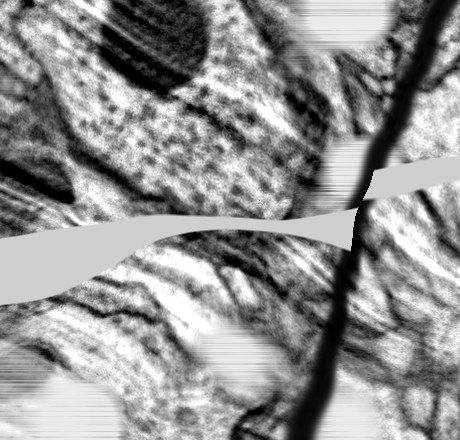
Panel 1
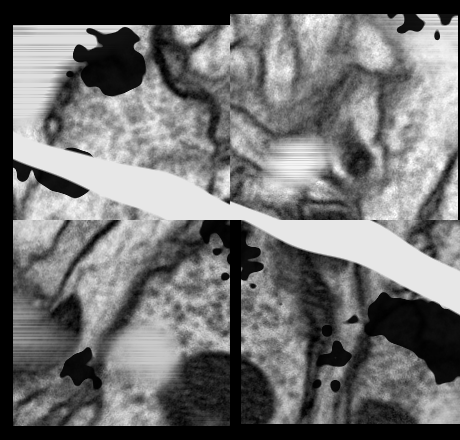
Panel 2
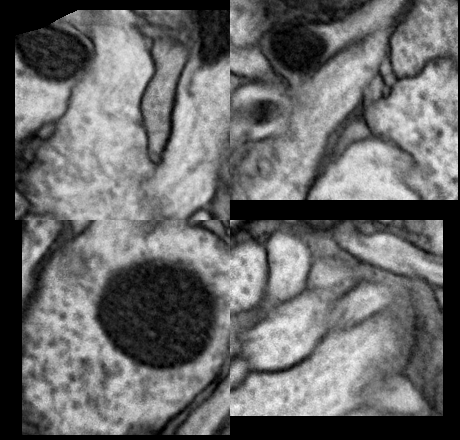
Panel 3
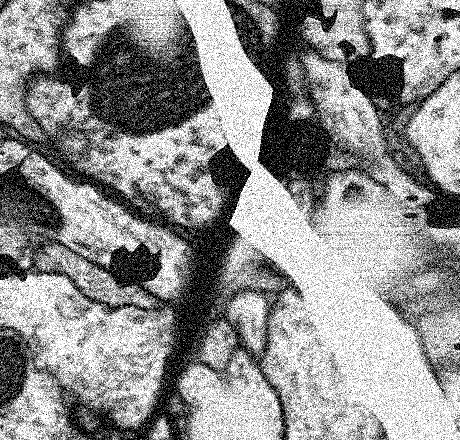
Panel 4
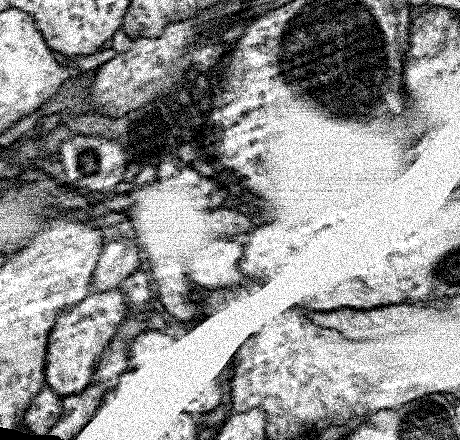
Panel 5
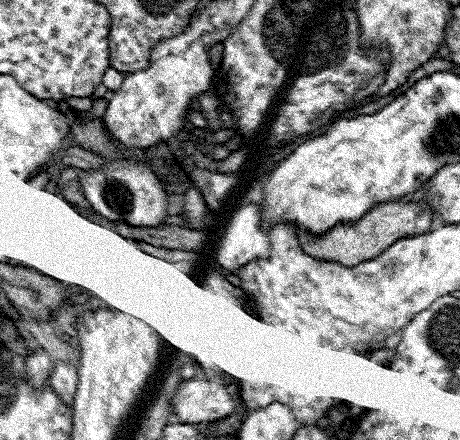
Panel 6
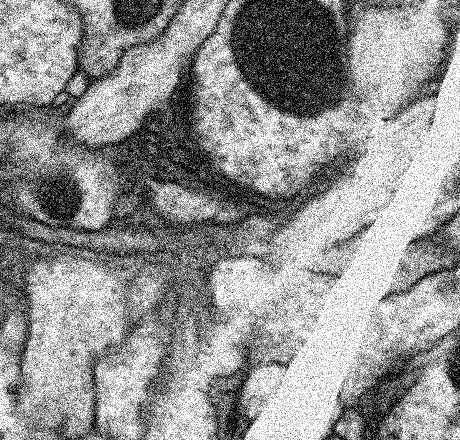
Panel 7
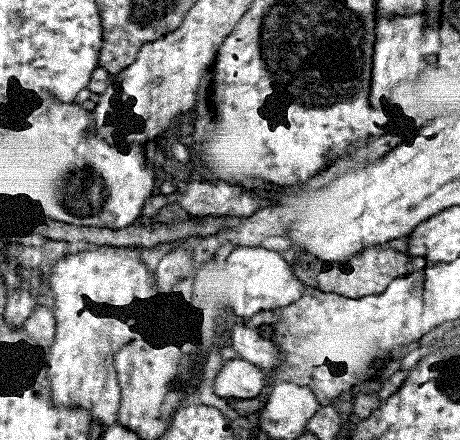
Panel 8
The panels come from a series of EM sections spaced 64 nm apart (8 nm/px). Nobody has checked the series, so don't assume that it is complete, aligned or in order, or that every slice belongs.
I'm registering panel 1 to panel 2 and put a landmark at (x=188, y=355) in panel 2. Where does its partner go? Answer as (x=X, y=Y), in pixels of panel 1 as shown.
(x=145, y=95)

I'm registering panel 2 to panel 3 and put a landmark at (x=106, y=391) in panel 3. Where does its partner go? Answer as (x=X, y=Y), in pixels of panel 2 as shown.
(x=246, y=322)

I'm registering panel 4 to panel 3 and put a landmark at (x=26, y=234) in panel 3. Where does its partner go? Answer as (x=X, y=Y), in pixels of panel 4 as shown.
(x=32, y=179)

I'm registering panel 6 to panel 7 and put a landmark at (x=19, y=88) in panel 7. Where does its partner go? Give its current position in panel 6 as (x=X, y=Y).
(x=58, y=78)

